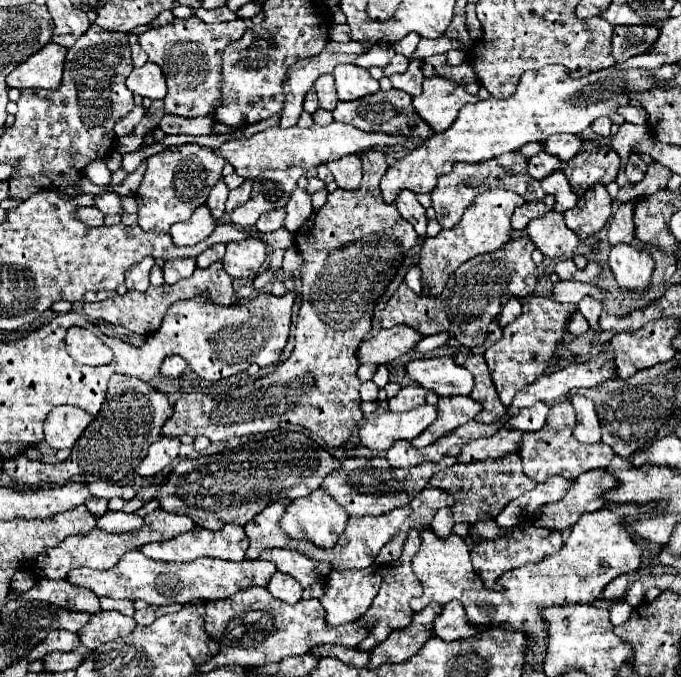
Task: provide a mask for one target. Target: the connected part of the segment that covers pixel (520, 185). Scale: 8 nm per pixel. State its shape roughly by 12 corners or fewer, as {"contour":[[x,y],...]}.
{"contour":[[520,152],[456,164],[438,178],[432,208],[442,228],[460,222],[492,188],[528,200],[546,192]]}

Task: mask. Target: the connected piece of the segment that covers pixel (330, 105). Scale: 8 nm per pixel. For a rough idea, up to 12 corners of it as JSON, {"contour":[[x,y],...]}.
{"contour":[[332,74],[316,80],[320,108],[334,110],[338,94]]}

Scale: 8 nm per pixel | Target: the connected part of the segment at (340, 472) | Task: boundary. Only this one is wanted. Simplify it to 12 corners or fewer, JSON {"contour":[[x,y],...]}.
{"contour":[[348,458],[322,488],[348,514],[406,506],[438,470],[396,470],[386,458]]}

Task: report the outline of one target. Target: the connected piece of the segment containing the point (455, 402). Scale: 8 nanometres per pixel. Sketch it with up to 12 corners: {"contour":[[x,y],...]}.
{"contour":[[470,396],[440,398],[436,422],[410,444],[424,448],[474,420],[482,406]]}

